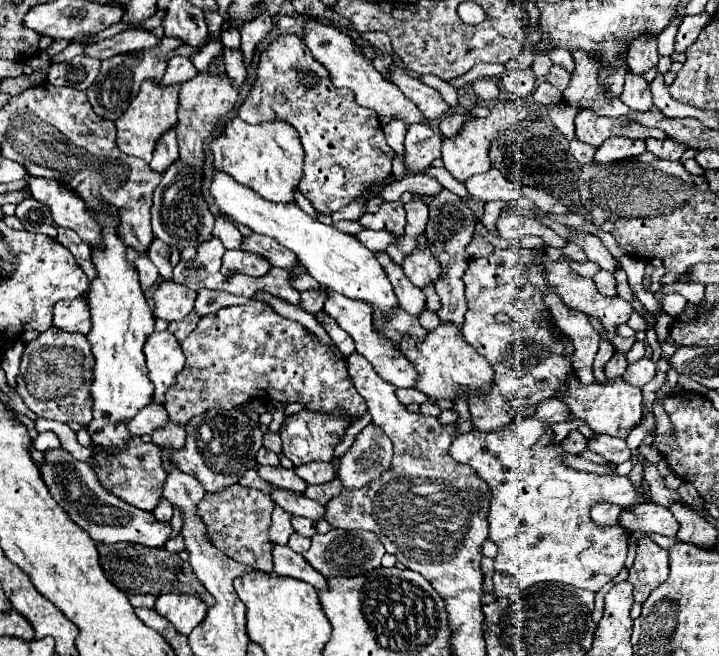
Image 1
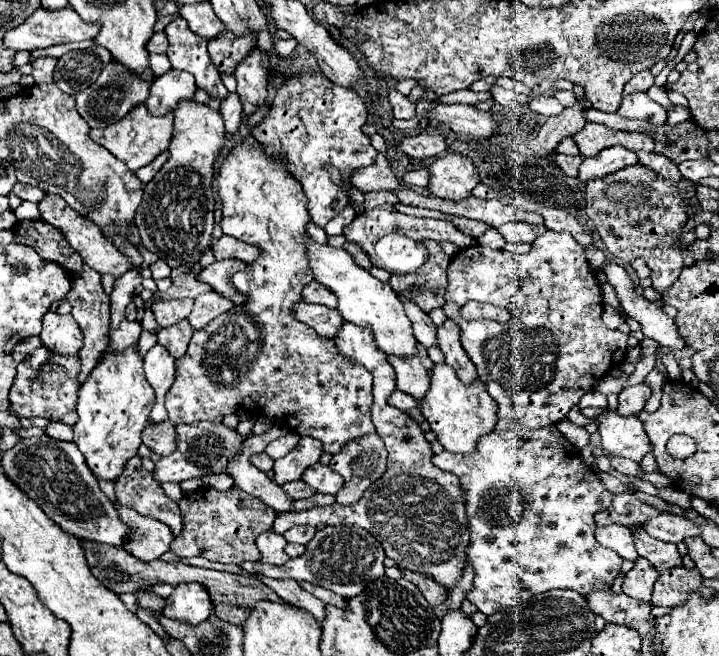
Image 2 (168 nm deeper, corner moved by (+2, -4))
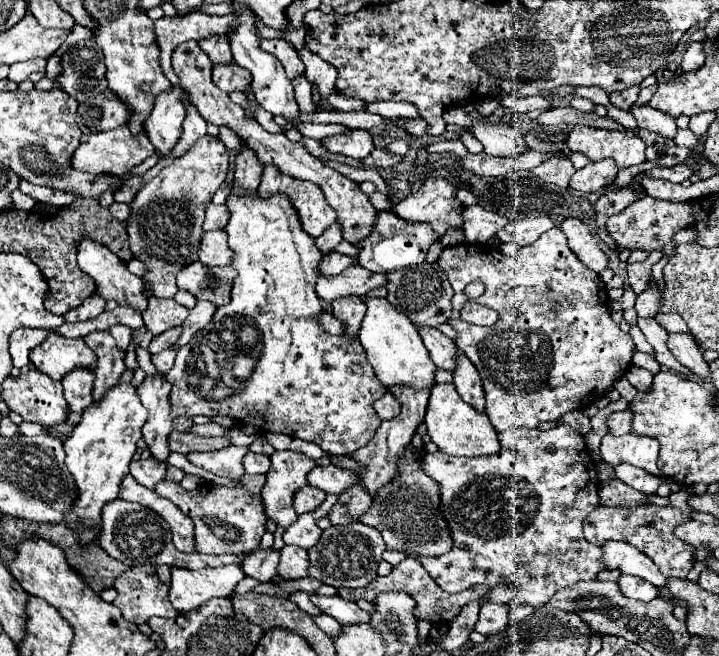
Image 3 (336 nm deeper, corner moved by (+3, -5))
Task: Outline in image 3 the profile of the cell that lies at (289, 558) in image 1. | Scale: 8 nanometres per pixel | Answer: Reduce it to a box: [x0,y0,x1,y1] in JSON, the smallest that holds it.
[310,595,370,625]

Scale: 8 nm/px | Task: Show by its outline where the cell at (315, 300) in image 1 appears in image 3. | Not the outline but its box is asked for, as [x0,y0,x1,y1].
[316,265,386,303]

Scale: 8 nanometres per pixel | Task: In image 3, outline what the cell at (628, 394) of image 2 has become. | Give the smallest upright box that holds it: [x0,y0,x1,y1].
[606,409,632,435]

